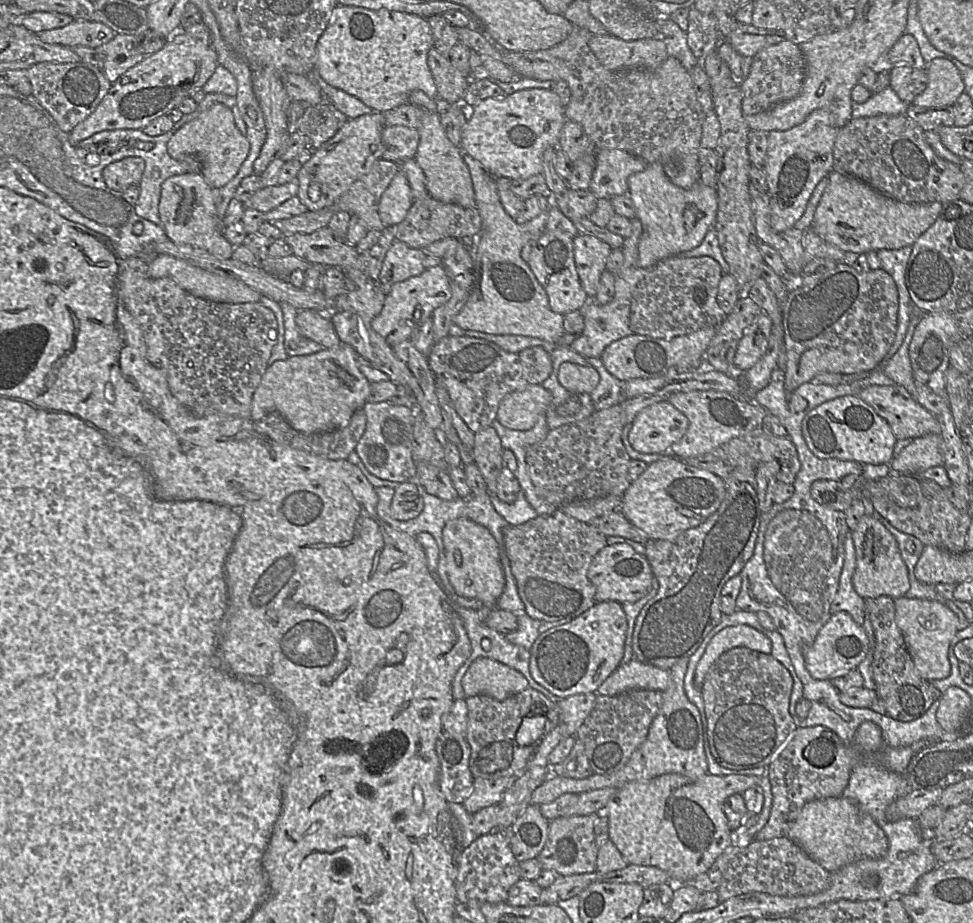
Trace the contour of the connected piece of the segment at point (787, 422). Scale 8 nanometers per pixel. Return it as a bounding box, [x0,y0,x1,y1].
[736,366,947,748]

